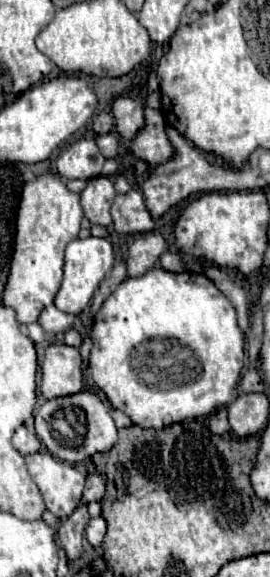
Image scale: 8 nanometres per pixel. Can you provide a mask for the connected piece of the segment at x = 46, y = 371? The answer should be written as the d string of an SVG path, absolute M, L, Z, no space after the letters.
M49 345L41 367L41 393L45 399L75 395L81 391L81 355L69 345Z

